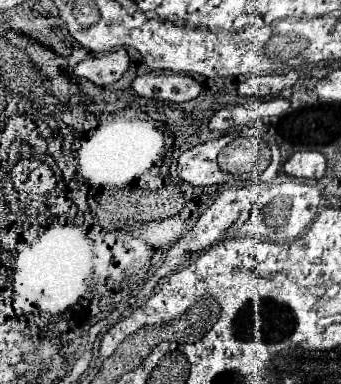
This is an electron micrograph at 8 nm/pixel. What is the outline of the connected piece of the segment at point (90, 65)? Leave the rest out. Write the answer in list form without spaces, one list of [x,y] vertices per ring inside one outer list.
[[[121,48],[115,52],[107,52],[101,56],[89,56],[75,66],[75,74],[91,80],[97,86],[107,86],[117,82],[129,68],[129,54]]]

